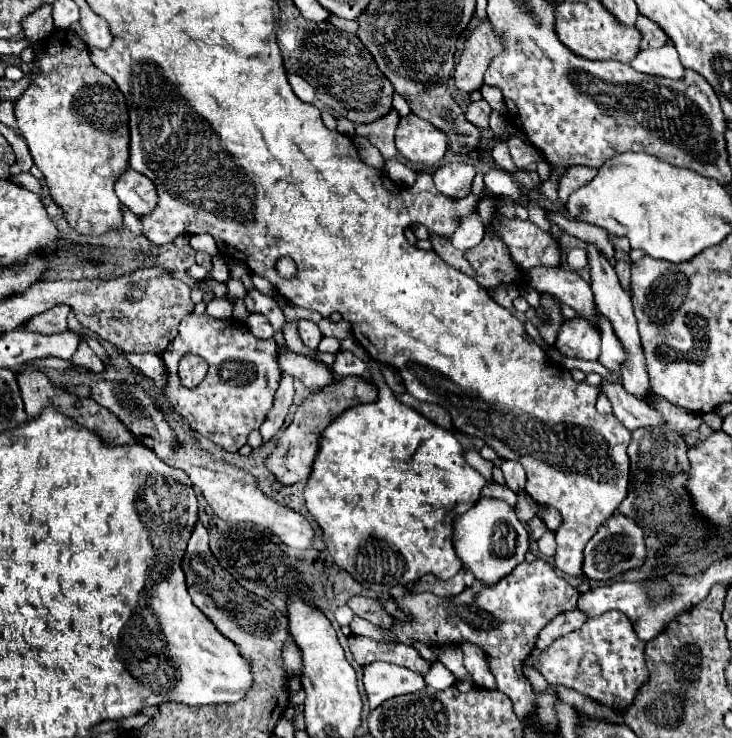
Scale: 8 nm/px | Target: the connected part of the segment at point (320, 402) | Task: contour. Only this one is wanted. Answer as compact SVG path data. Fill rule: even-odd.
M348 376L348 378L336 378L328 388L322 388L316 394L310 394L296 410L292 424L282 432L282 440L276 444L272 454L264 460L264 466L276 476L280 486L292 486L296 482L302 482L310 474L312 460L318 452L318 438L322 430L344 410L356 406L356 404L366 404L374 402L378 398L378 388L368 382L362 376Z

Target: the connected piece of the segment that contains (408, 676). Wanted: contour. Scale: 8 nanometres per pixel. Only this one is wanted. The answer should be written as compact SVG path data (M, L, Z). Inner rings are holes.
M374 662L364 668L364 688L368 694L370 708L374 710L384 700L410 694L426 688L424 678L408 668L400 668L388 662Z

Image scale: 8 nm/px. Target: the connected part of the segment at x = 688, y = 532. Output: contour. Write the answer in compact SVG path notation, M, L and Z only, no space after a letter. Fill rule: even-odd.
M652 392L654 400L644 400L648 406L656 406L656 412L664 416L664 428L638 428L632 432L632 442L628 446L630 456L630 486L628 496L620 504L618 512L632 518L642 530L648 552L696 552L700 550L708 540L704 536L710 536L706 526L700 526L700 522L694 522L690 498L684 490L686 476L688 476L688 458L686 450L688 446L678 434L678 428L700 428L702 416L696 416L696 412L684 412L682 408L676 408L668 404L668 400L660 400Z

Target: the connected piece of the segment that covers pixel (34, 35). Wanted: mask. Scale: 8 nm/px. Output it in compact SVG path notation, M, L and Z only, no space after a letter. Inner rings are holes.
M44 4L40 10L36 10L36 14L32 14L30 18L24 20L24 32L26 38L30 38L32 42L38 40L46 40L48 32L54 30L54 20L52 20L52 6Z

